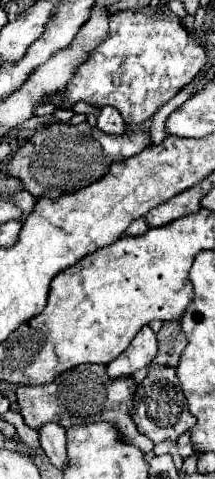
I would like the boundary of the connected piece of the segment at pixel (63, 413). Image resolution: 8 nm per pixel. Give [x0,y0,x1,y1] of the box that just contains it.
[17,364,155,454]

